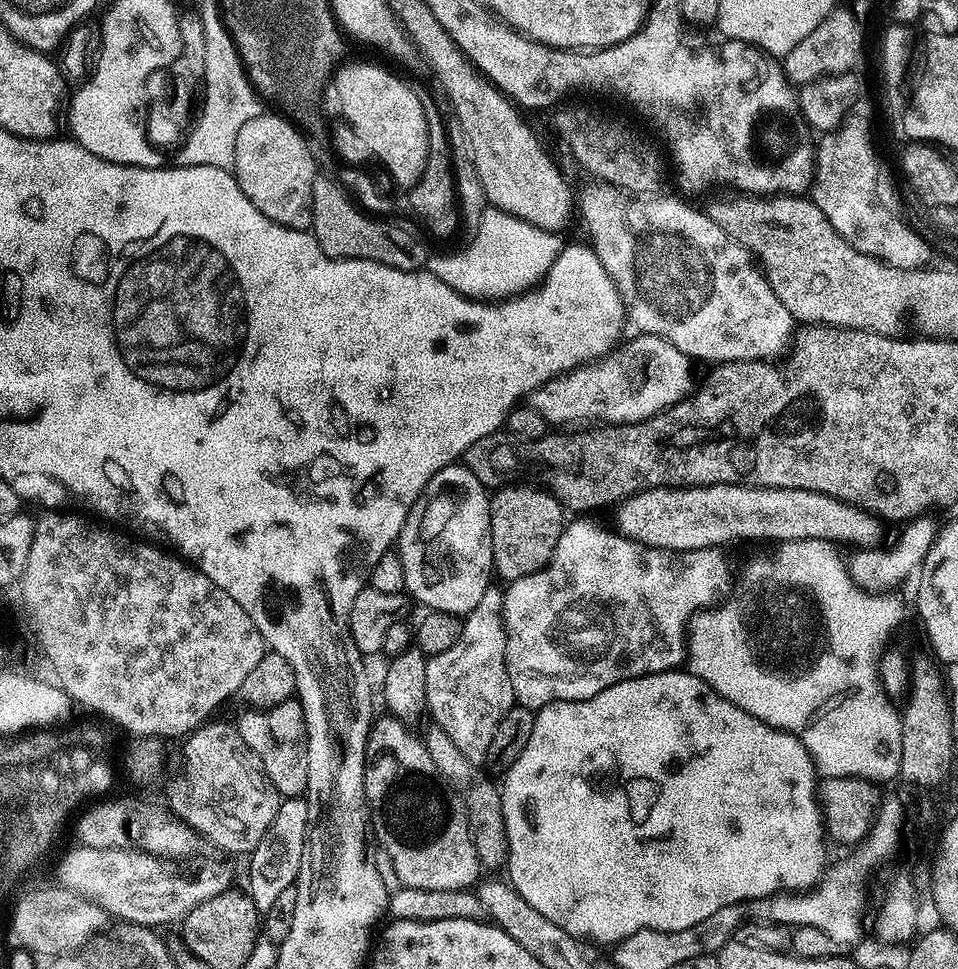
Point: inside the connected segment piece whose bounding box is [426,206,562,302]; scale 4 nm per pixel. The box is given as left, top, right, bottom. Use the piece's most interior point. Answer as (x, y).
(508, 257)

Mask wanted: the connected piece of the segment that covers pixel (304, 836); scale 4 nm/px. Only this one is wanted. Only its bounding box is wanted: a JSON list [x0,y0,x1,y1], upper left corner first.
[246,799,310,910]

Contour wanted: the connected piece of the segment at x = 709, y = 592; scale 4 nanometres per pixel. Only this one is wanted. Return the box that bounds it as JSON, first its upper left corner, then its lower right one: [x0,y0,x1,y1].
[503,518,728,710]

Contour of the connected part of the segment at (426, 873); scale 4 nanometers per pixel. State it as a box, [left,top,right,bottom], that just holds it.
[365,714,482,891]

